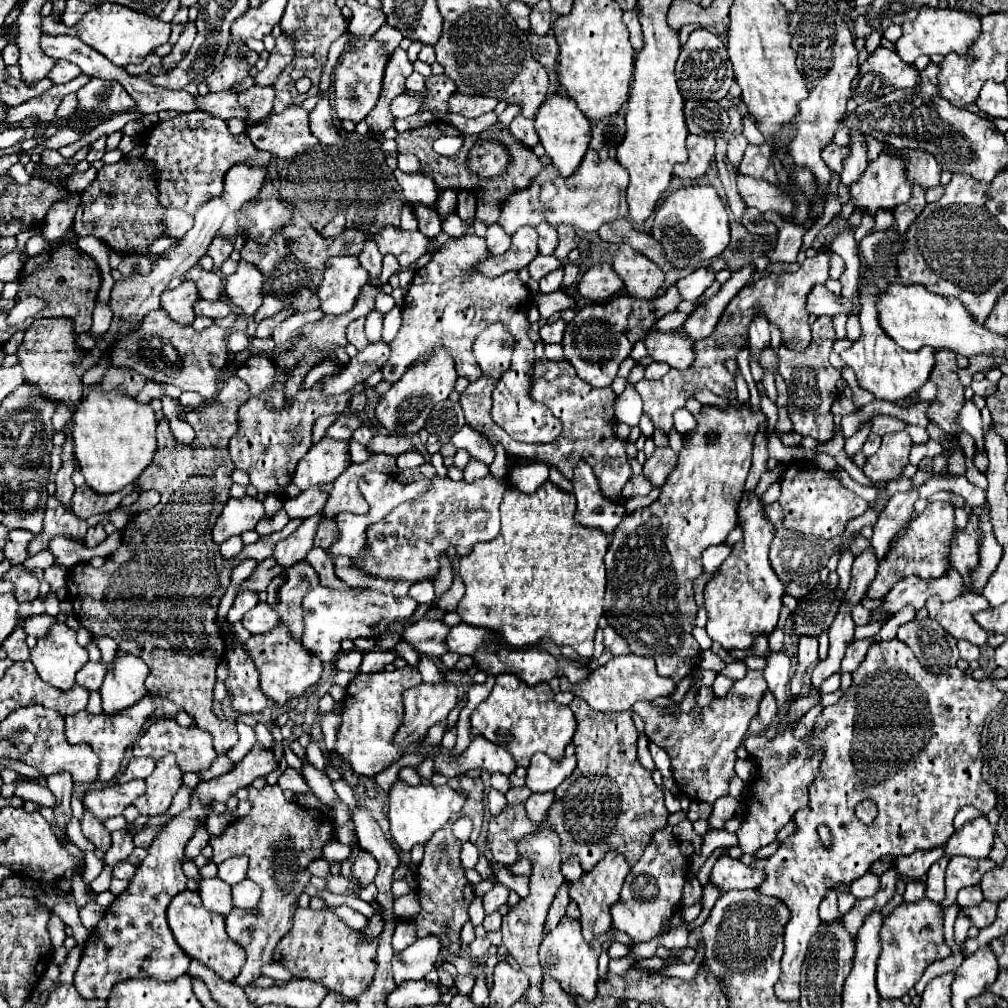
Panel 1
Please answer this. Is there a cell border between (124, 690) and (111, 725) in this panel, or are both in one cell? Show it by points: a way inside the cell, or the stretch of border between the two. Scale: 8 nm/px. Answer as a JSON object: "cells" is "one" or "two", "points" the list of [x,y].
{"cells":"two","points":[[103,713],[109,716],[117,715],[119,712],[133,707],[148,695]]}

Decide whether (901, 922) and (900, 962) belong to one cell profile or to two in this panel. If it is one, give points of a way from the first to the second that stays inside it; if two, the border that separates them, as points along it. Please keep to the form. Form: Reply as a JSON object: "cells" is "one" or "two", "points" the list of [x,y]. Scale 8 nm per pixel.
{"cells":"one","points":[[901,962]]}

